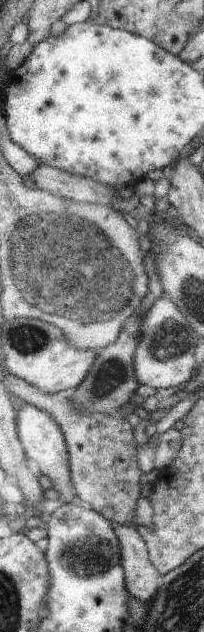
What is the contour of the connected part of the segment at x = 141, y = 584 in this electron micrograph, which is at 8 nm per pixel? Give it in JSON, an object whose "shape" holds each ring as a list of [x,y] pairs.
{"shape":[[[115,524],[114,529],[122,549],[122,564],[127,572],[128,590],[140,602],[150,600],[160,586],[162,575],[150,562],[144,540],[132,526]]]}

